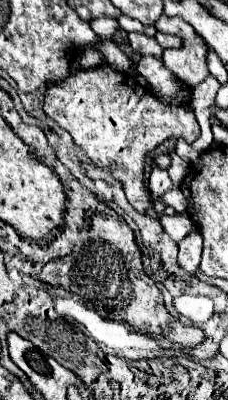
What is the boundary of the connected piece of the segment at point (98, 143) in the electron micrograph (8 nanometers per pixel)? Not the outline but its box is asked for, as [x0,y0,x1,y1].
[45,65,199,213]

